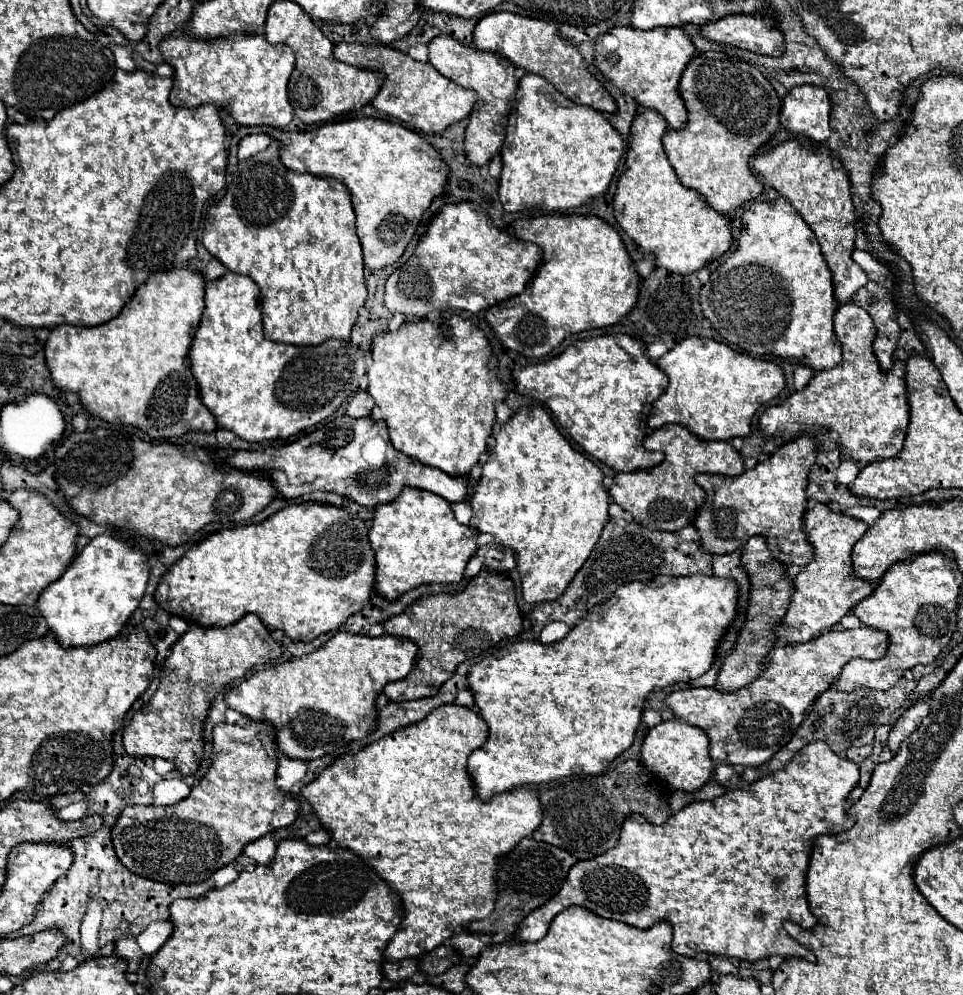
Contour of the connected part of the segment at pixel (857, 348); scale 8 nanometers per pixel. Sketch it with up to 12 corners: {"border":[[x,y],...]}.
{"border":[[840,305],[838,367],[760,415],[766,437],[840,435],[866,467],[904,447],[904,363],[882,371],[874,323]]}

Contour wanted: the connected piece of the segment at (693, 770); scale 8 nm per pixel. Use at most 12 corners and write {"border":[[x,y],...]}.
{"border":[[650,729],[640,763],[670,789],[696,791],[714,769],[702,729]]}

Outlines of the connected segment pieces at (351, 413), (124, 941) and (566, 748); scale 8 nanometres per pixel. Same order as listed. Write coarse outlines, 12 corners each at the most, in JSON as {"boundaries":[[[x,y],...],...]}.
{"boundaries":[[[368,393],[352,397],[346,415],[368,417],[374,401]],[[134,937],[114,941],[114,955],[134,961],[134,971],[140,967],[144,953]],[[656,577],[474,665],[482,801],[600,775],[736,581]]]}

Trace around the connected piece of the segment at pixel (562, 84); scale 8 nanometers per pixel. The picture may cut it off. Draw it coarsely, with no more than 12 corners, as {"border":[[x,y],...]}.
{"border":[[488,13],[474,45],[552,83],[576,105],[616,103],[554,23]]}

